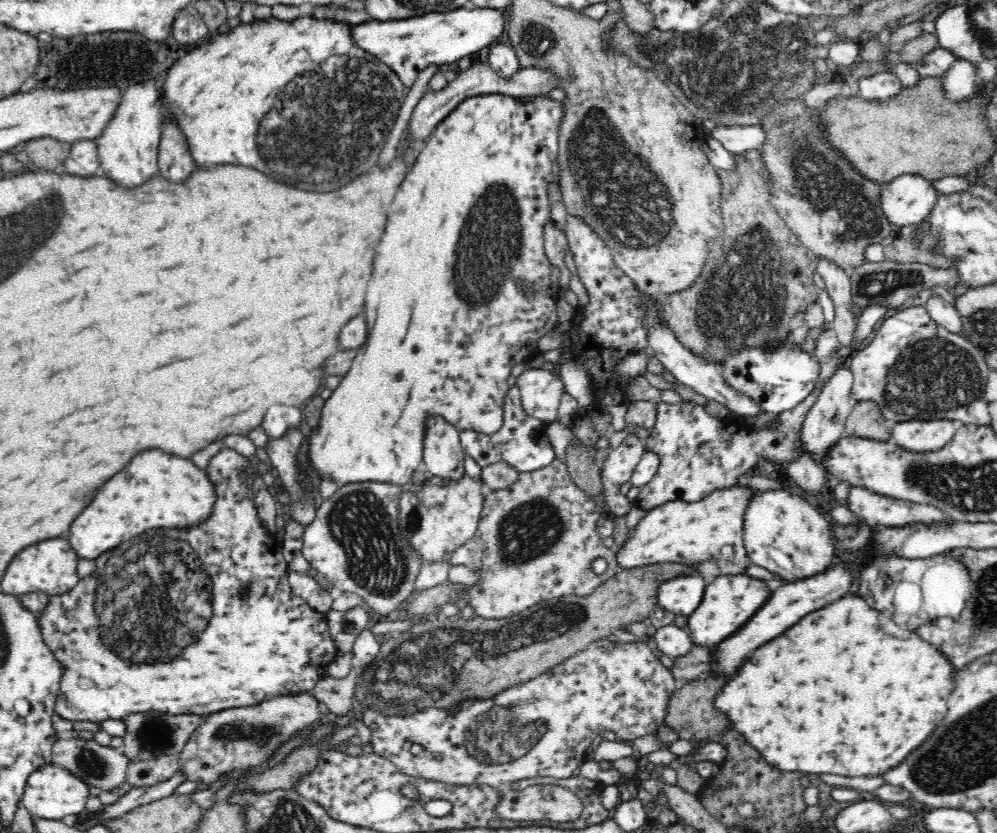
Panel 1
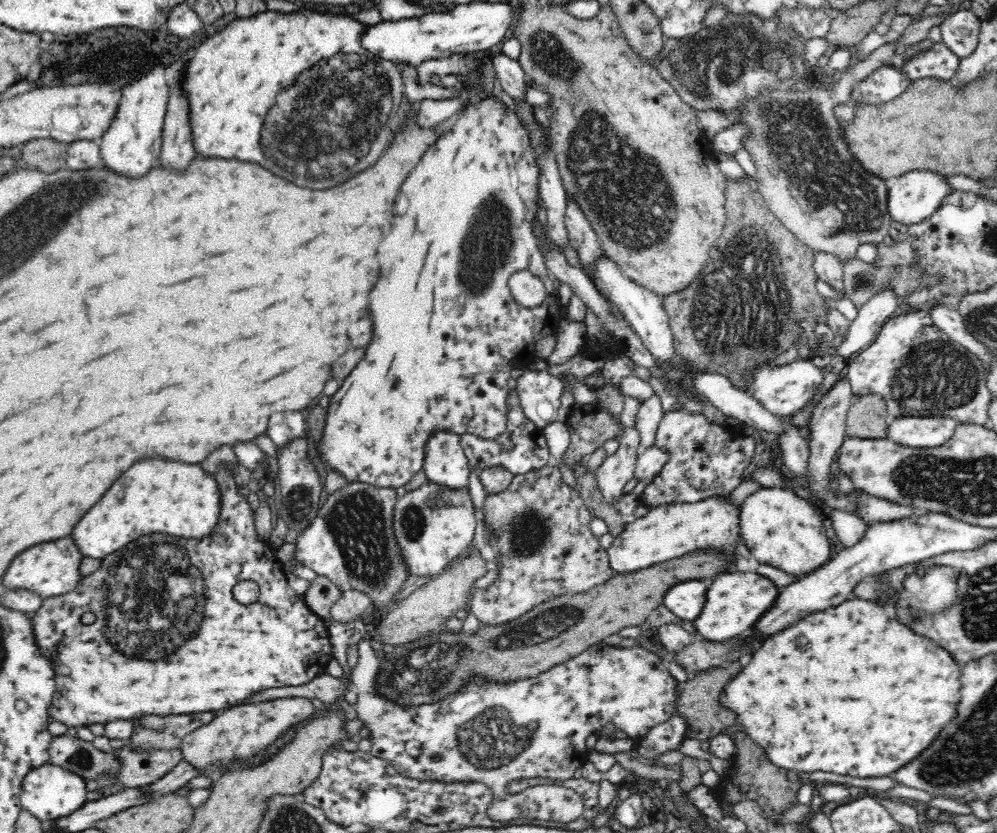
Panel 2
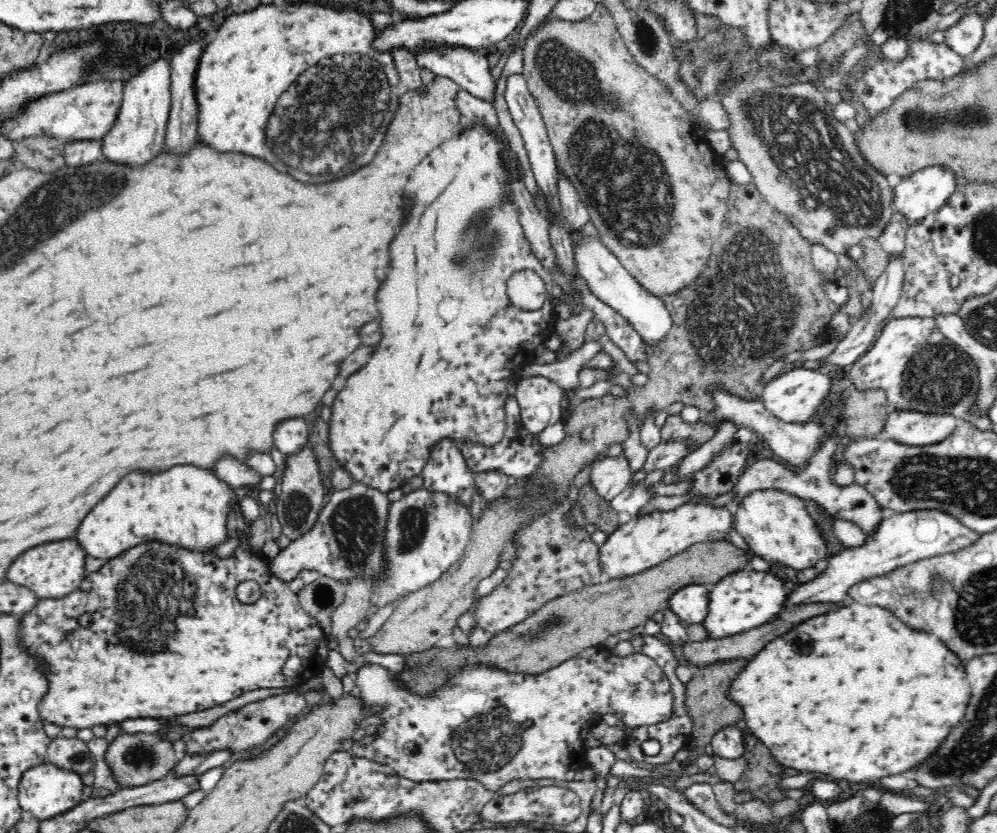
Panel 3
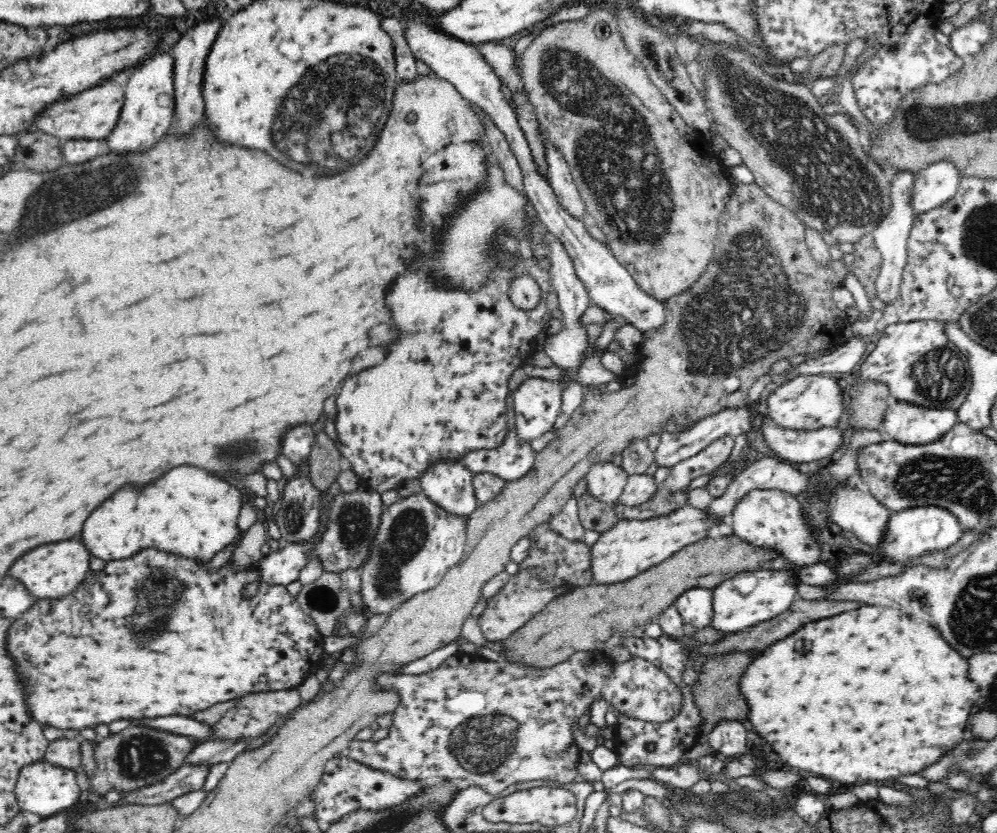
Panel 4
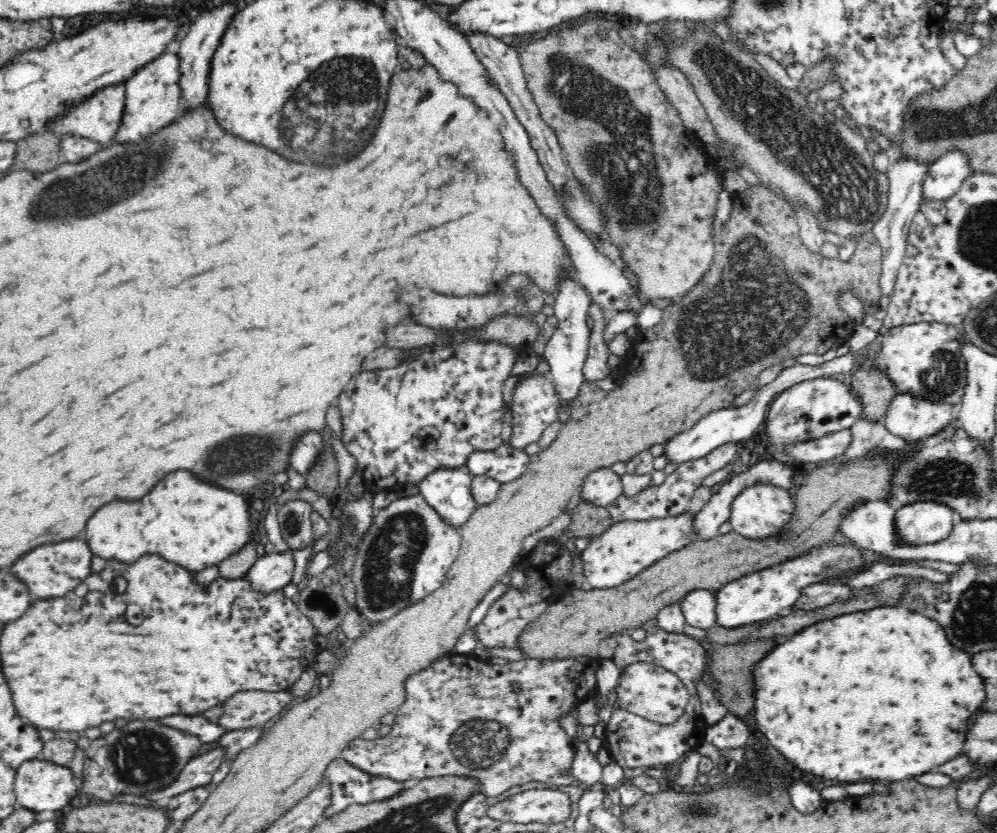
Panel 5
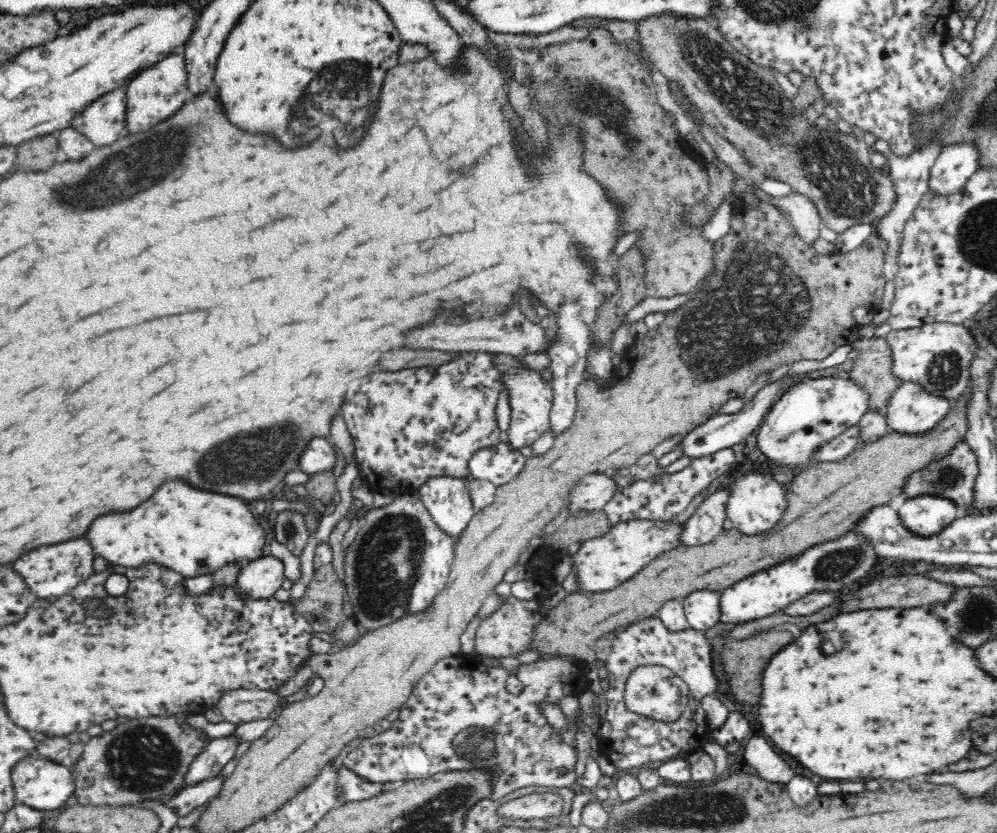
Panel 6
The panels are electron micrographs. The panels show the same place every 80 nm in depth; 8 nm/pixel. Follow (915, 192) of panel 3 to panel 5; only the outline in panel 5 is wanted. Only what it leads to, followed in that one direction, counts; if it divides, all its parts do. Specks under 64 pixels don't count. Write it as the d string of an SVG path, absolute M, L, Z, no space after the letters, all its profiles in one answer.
M954 148L944 152L934 163L930 163L924 180L924 200L944 201L951 198L972 173L970 158L963 150Z

